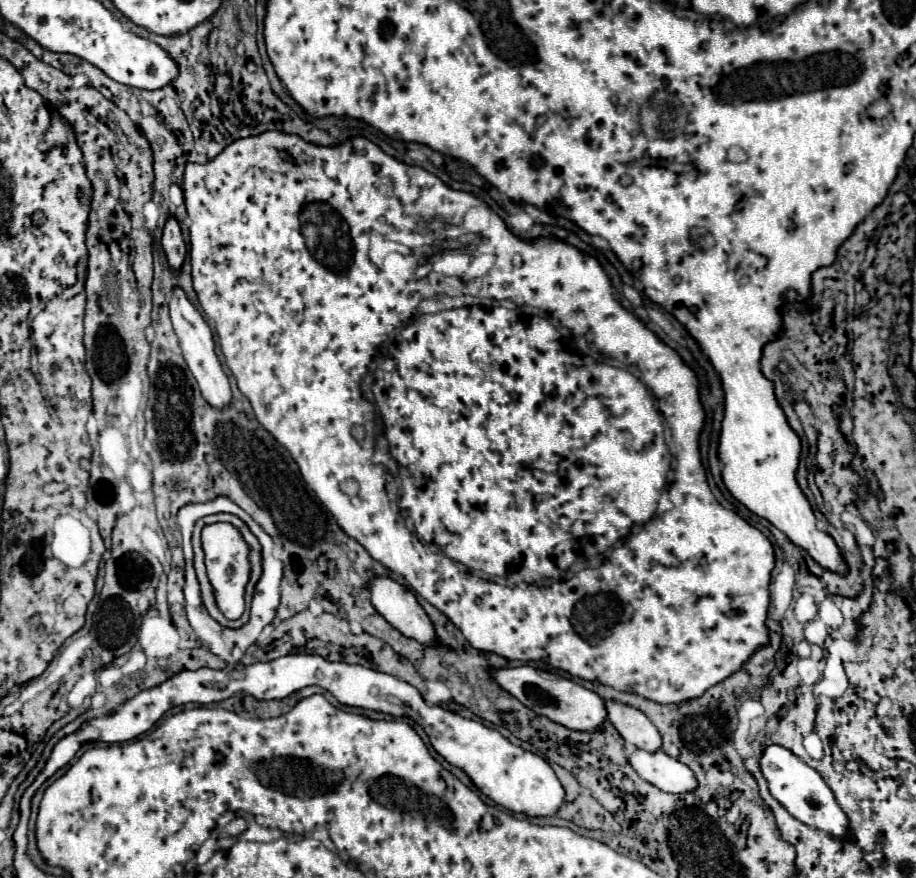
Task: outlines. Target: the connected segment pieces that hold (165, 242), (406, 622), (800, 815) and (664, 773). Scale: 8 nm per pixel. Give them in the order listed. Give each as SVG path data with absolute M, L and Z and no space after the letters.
M168 218L166 226L164 226L164 234L162 234L162 248L168 256L168 264L170 268L178 270L186 258L186 242L182 238L182 230L176 218Z
M376 576L368 582L372 606L404 636L422 644L434 644L434 624L418 604L416 596L406 586L388 576Z
M778 744L766 746L766 750L762 752L762 758L760 758L760 768L762 768L762 774L764 774L766 782L768 782L770 794L794 818L798 818L800 822L804 822L804 824L808 824L808 826L812 826L816 830L828 832L834 838L848 838L850 836L848 818L842 812L842 808L838 806L832 790L828 788L824 778L814 768L810 768L806 762L802 762L796 754L792 754L788 748L778 746Z
M636 748L628 756L628 762L640 778L644 778L646 782L654 784L664 792L680 794L696 788L694 772L686 764L668 756L662 750L656 750L656 754L648 754L648 750Z

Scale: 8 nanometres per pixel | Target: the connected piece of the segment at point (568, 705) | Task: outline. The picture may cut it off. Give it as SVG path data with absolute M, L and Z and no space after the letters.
M518 666L518 668L490 668L490 674L492 674L492 678L496 678L496 682L506 692L510 692L514 698L518 698L526 708L530 708L536 714L546 716L566 728L594 732L594 730L600 730L606 720L604 700L596 692L592 692L564 676L558 676L554 672L546 672L546 670L532 668L532 666Z

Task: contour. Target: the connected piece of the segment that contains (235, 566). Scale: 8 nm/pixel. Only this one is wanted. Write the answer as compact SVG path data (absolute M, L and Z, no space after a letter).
M212 524L202 530L202 548L206 554L208 578L216 590L216 602L228 620L238 620L244 612L244 586L250 576L248 546L240 532L230 524Z

